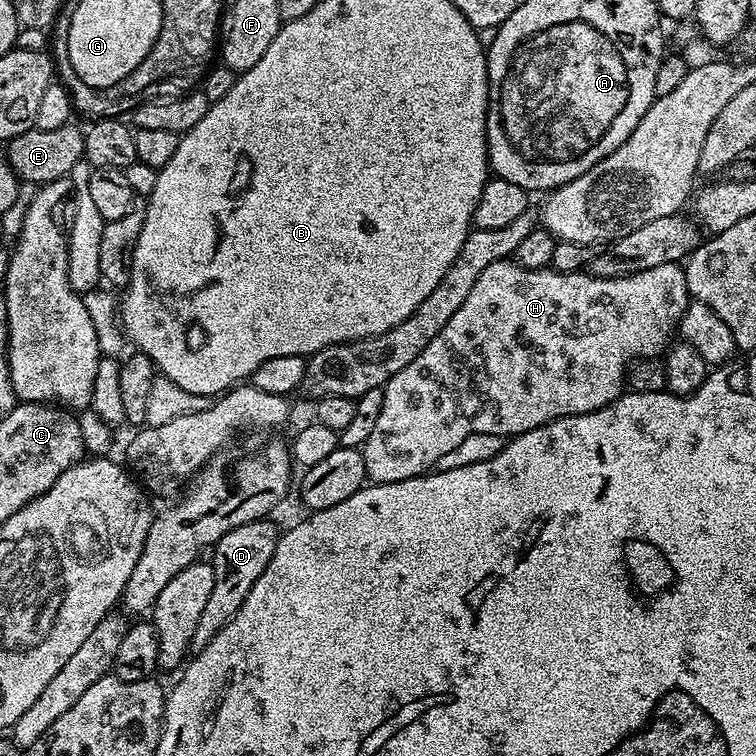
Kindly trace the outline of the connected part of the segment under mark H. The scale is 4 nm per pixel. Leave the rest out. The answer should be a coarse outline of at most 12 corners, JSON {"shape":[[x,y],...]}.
{"shape":[[679,263],[486,266],[384,385],[368,480],[613,404]]}

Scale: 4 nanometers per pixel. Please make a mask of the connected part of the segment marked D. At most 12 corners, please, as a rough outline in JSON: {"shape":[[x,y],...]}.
{"shape":[[263,518],[216,543],[214,590],[191,646],[202,651],[238,614],[282,532]]}

